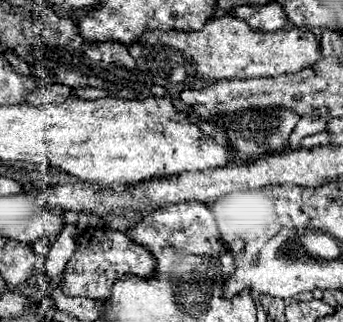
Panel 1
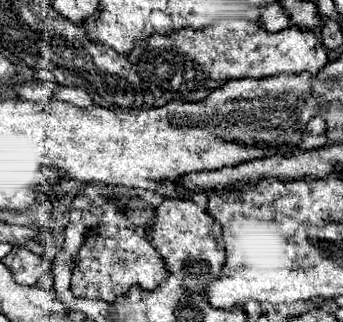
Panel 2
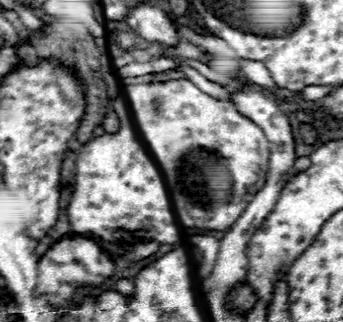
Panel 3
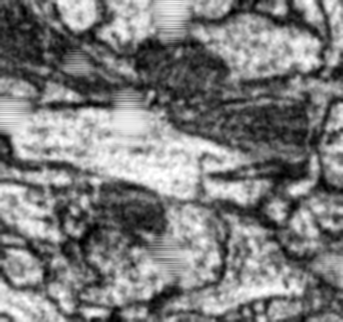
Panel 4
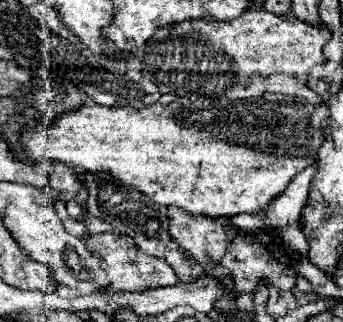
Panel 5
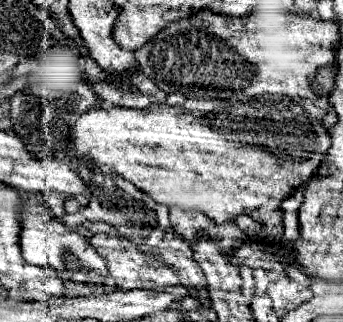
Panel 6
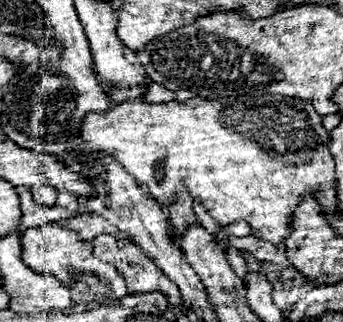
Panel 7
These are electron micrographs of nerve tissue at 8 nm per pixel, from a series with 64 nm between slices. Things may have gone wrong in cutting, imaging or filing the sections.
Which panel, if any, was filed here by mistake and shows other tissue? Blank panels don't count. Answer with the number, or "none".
3

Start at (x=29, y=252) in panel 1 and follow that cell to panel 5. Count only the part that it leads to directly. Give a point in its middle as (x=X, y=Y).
(x=12, y=264)

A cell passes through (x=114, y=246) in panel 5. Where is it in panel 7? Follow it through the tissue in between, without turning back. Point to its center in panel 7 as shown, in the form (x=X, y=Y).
(x=140, y=273)

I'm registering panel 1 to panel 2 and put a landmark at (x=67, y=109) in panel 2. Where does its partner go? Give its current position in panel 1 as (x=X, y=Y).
(x=67, y=108)

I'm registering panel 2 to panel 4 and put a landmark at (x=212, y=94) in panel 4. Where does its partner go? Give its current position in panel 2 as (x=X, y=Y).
(x=207, y=92)

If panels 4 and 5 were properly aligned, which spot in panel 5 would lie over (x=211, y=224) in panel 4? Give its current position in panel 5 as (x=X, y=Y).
(x=212, y=224)

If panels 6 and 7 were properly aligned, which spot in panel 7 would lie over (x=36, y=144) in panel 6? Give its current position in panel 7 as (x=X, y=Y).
(x=27, y=143)

